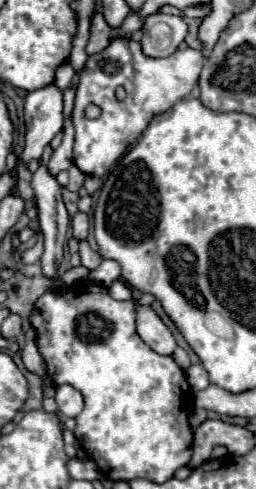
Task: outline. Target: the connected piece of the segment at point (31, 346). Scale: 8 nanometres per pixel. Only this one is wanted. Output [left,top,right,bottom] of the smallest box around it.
[23,328,47,376]

